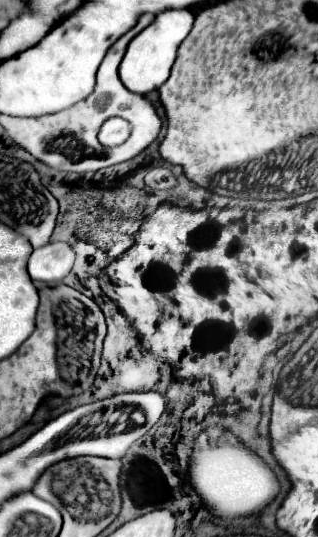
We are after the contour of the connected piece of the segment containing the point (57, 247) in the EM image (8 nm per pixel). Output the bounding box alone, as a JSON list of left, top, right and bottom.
[28,243,74,283]

